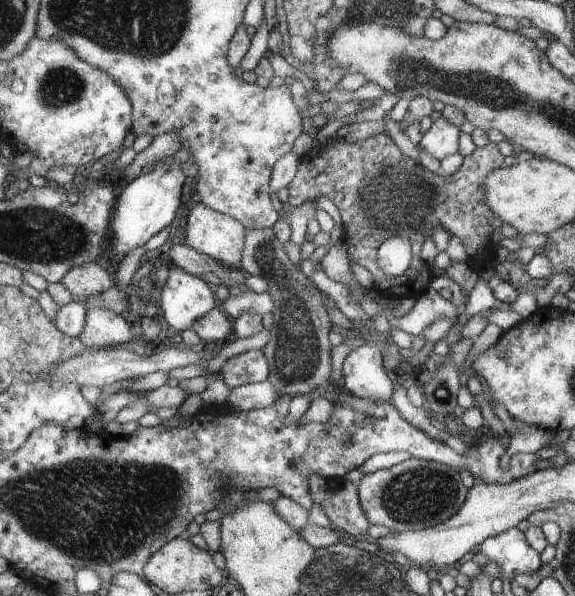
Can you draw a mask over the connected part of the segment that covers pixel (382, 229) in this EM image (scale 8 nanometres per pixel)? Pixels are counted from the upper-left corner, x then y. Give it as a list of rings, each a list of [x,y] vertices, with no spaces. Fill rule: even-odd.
[[[382,132],[378,134],[372,134],[372,137],[362,140],[349,140],[345,142],[343,138],[331,138],[324,142],[319,148],[314,148],[310,150],[305,156],[302,157],[299,174],[296,175],[296,178],[292,180],[289,184],[290,188],[290,198],[289,202],[294,207],[300,207],[301,205],[306,204],[306,202],[310,201],[312,203],[316,203],[317,198],[327,197],[329,200],[333,202],[333,204],[339,209],[341,218],[342,218],[342,228],[343,228],[343,239],[347,242],[348,245],[348,254],[352,259],[352,262],[360,265],[366,270],[370,270],[372,272],[372,276],[374,276],[373,287],[380,291],[384,296],[394,297],[394,298],[408,298],[408,292],[410,290],[416,290],[416,294],[418,294],[418,256],[422,256],[420,254],[420,250],[422,250],[422,242],[426,242],[432,234],[434,234],[434,230],[436,228],[443,228],[452,236],[457,236],[460,241],[463,243],[463,246],[466,250],[466,254],[468,255],[468,261],[471,262],[471,265],[476,269],[486,269],[495,265],[492,261],[495,259],[498,250],[494,246],[495,242],[495,232],[492,230],[492,208],[486,204],[486,194],[484,194],[484,188],[482,188],[482,184],[486,182],[486,178],[494,172],[494,170],[501,169],[504,166],[504,156],[502,156],[502,152],[498,150],[498,146],[496,143],[488,143],[485,147],[476,147],[470,155],[464,157],[463,163],[461,167],[450,176],[441,176],[439,173],[434,174],[428,168],[424,168],[424,166],[416,164],[416,162],[412,162],[410,158],[406,158],[404,154],[402,154],[402,150],[400,150],[400,146],[394,142],[394,140],[390,139],[386,135],[383,135]],[[394,236],[402,236],[402,238],[406,238],[412,242],[413,246],[413,261],[410,267],[410,270],[406,272],[406,276],[387,276],[386,272],[382,270],[382,266],[378,264],[378,250],[380,250],[380,246],[386,242],[389,238]]]

